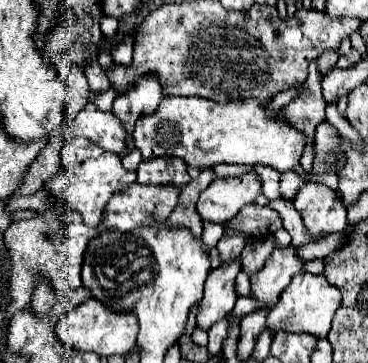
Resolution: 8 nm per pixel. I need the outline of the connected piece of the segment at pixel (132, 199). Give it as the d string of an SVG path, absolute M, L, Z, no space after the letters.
M135 181L133 185L129 185L123 191L117 191L109 199L109 203L105 207L105 225L99 231L119 229L119 231L125 233L125 231L135 229L141 223L151 223L153 219L165 221L169 217L169 213L177 207L179 193L181 193L181 187L173 185L173 183L167 183L167 185L141 185L141 183Z

